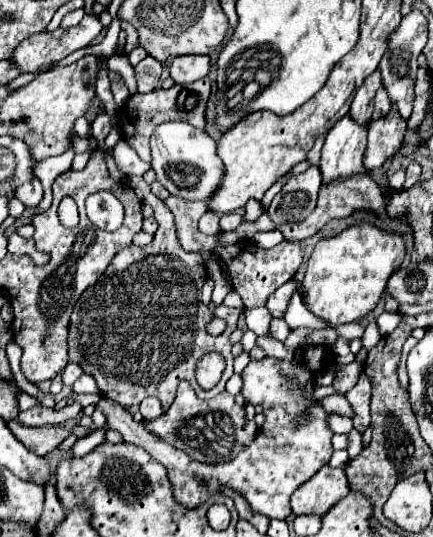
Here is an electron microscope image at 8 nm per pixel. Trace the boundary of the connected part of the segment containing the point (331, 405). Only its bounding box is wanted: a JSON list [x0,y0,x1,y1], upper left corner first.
[321,395,353,417]

